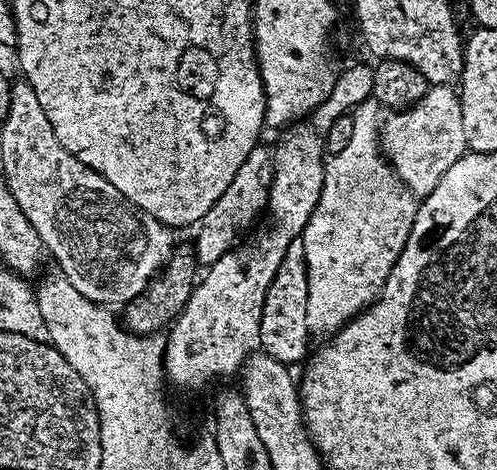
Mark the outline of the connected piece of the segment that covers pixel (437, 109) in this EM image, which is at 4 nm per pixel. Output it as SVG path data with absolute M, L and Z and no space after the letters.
M450 85L431 86L422 100L411 107L395 110L381 120L380 138L382 154L398 174L398 180L415 197L430 195L432 189L442 186L444 173L448 173L468 151L459 92Z

